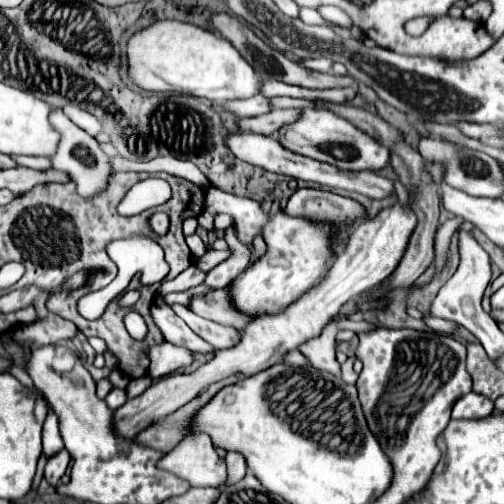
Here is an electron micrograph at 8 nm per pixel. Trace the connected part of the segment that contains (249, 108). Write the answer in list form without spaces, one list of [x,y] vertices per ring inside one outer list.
[[[261,93],[255,95],[255,97],[249,97],[247,101],[229,101],[229,103],[223,103],[223,107],[227,111],[235,113],[237,117],[257,117],[257,115],[265,115],[265,113],[273,111],[271,99],[261,95]]]

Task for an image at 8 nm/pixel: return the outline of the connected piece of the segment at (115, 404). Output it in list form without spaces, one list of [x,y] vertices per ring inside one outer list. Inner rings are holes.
[[[111,389],[111,393],[105,397],[105,403],[107,403],[107,407],[109,409],[119,409],[123,403],[127,401],[127,395],[125,395],[125,391],[123,389]]]

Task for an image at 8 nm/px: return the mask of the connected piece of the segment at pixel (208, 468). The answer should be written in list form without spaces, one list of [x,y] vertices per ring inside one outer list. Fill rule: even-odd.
[[[207,433],[187,435],[159,461],[159,467],[191,481],[193,487],[221,487],[227,483],[225,459],[217,455]]]

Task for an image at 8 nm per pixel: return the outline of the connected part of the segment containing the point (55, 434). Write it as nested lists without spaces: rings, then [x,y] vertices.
[[[47,403],[47,417],[45,417],[45,425],[43,425],[43,451],[47,457],[51,457],[57,453],[57,449],[63,449],[63,441],[61,441],[61,433],[59,433],[59,421],[55,417],[55,411]]]

